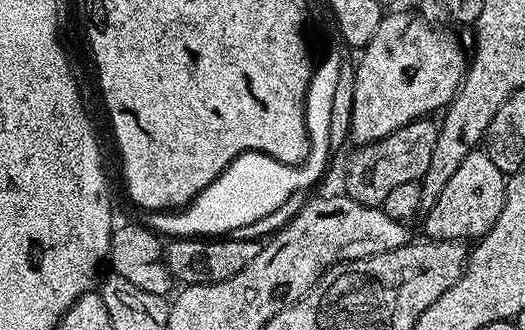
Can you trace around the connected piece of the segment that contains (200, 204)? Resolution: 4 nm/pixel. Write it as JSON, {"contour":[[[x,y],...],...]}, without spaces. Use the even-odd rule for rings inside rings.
{"contour":[[[328,51],[324,55],[324,60],[317,62],[315,66],[312,68],[312,80],[308,82],[308,92],[306,93],[306,101],[304,102],[304,116],[306,117],[306,125],[308,126],[308,142],[310,144],[308,148],[308,155],[305,157],[302,163],[283,163],[282,161],[278,161],[274,157],[270,157],[269,155],[263,155],[261,151],[247,151],[246,153],[242,153],[238,158],[232,162],[227,169],[218,176],[216,180],[207,189],[205,189],[201,195],[197,195],[195,199],[192,200],[191,203],[187,204],[183,209],[177,210],[175,213],[156,213],[151,216],[152,223],[151,226],[155,228],[157,232],[165,233],[164,231],[173,231],[171,234],[176,237],[224,237],[229,233],[236,233],[239,227],[248,227],[251,223],[260,223],[263,221],[267,215],[272,215],[276,210],[279,209],[280,206],[283,205],[284,202],[287,201],[288,198],[291,197],[295,191],[300,191],[303,187],[308,187],[311,183],[316,183],[320,179],[320,174],[324,171],[324,166],[328,163],[328,138],[332,135],[332,114],[336,111],[336,94],[340,91],[340,55],[336,51]]]}

